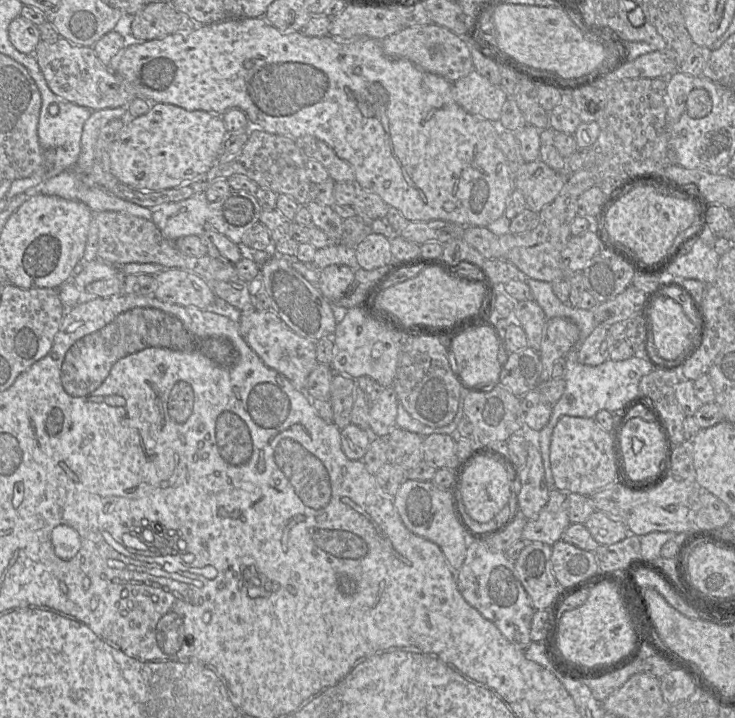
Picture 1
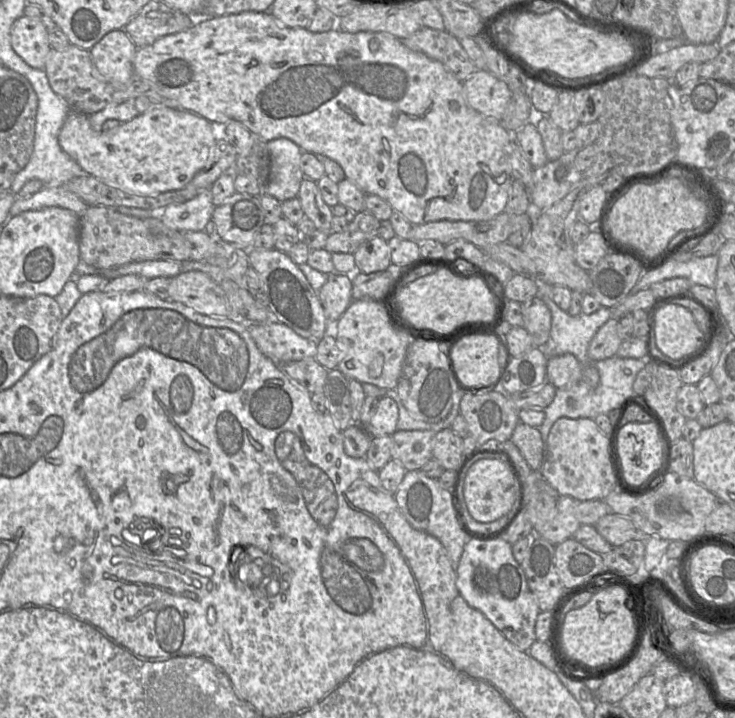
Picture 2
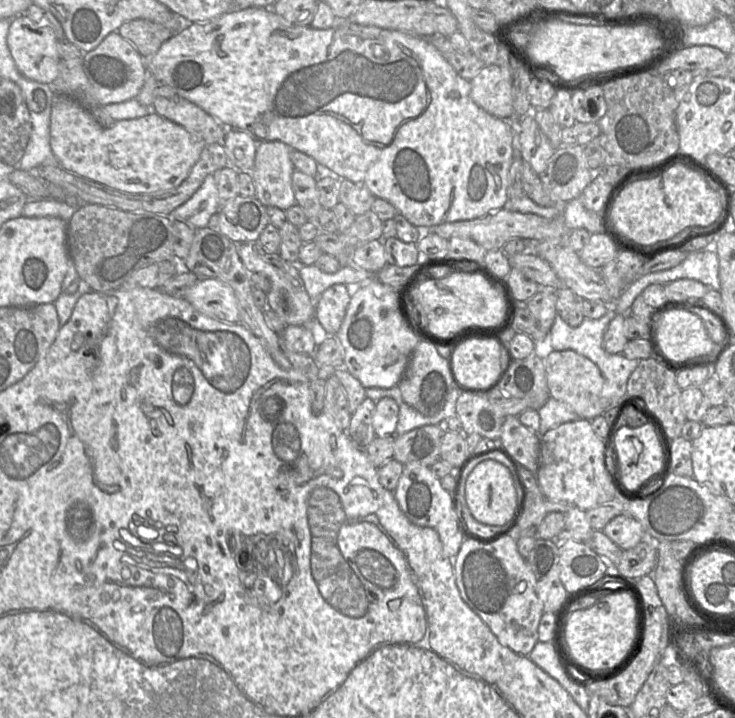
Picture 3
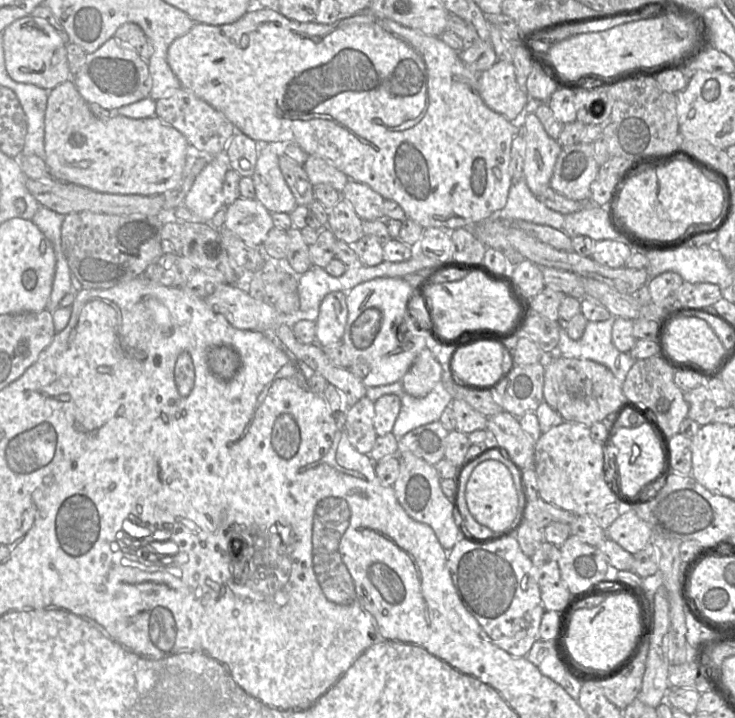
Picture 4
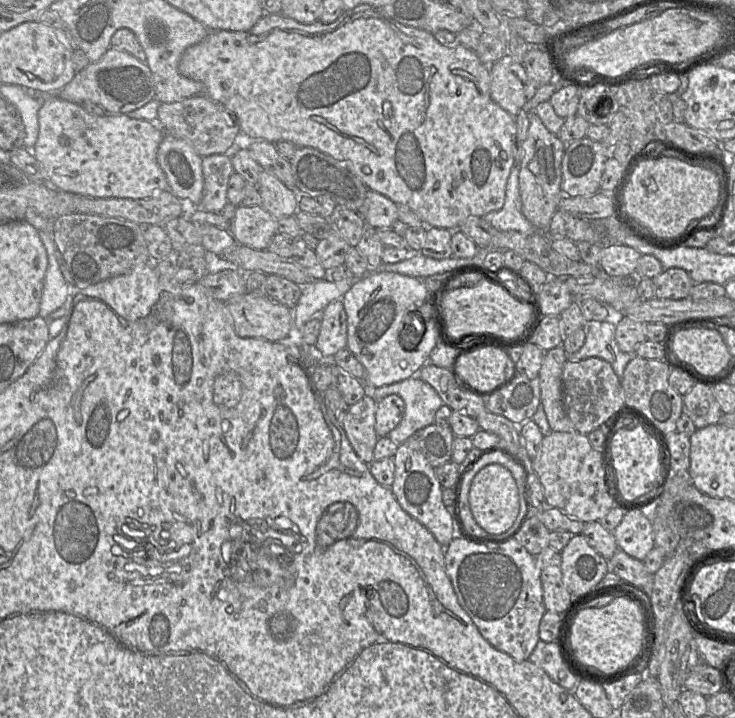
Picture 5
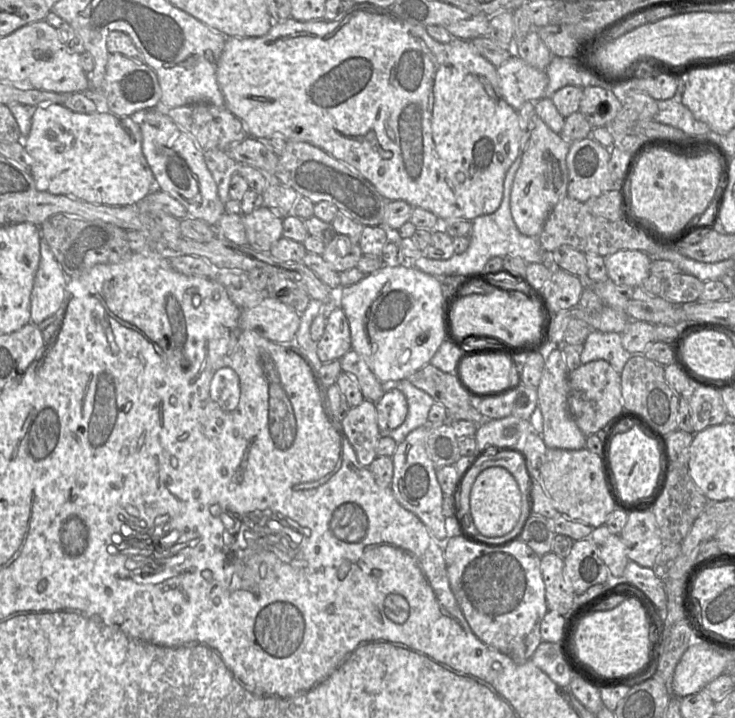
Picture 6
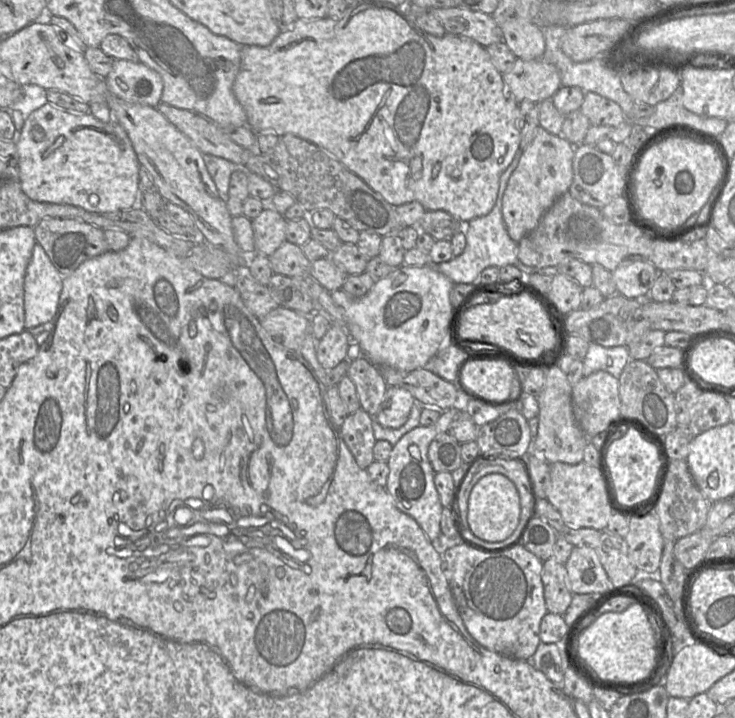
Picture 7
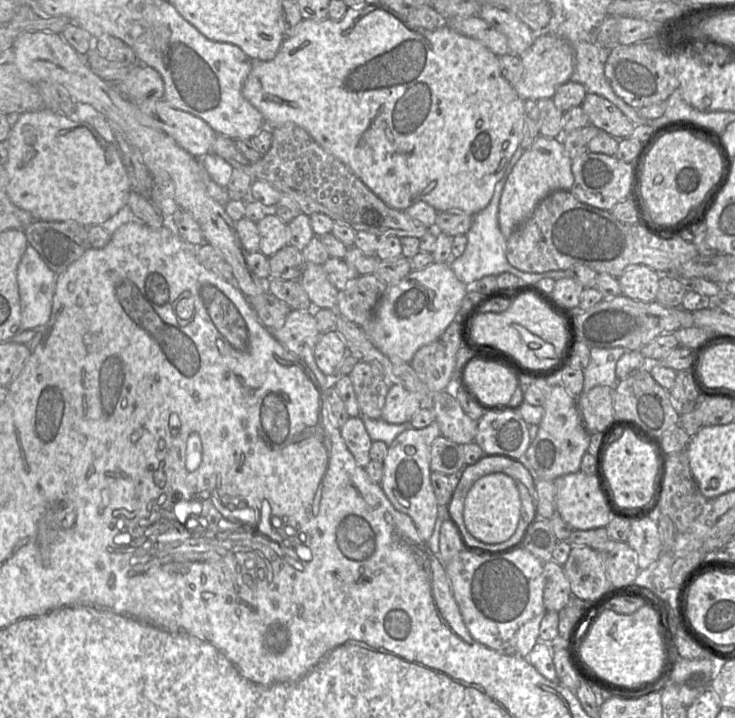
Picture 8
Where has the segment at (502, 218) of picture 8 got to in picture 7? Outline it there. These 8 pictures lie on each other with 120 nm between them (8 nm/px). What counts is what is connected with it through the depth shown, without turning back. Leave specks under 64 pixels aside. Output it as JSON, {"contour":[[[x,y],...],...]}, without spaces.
{"contour":[[[538,126],[530,145],[523,150],[502,198],[503,220],[510,238],[518,243],[539,224],[543,214],[566,193],[573,181],[574,144]]]}

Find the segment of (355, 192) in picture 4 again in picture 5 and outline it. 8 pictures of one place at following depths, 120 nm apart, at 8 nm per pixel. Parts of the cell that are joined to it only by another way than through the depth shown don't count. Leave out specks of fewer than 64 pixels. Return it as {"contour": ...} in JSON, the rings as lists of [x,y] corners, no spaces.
{"contour":[[[368,188],[359,214],[365,220],[367,227],[391,229],[393,223],[398,220],[398,206],[387,196]]]}

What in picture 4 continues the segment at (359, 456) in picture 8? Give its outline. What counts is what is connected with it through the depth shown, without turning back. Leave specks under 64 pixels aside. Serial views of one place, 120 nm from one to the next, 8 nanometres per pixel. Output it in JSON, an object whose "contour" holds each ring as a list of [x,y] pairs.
{"contour":[[[368,397],[349,407],[344,429],[350,443],[362,453],[369,454],[377,434],[374,428],[375,404]]]}

